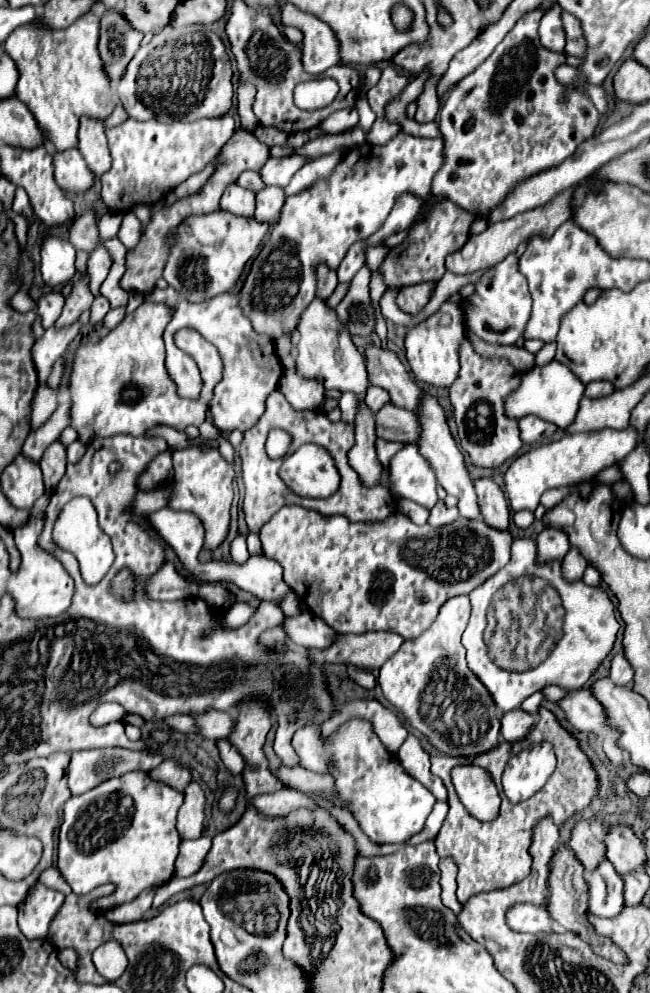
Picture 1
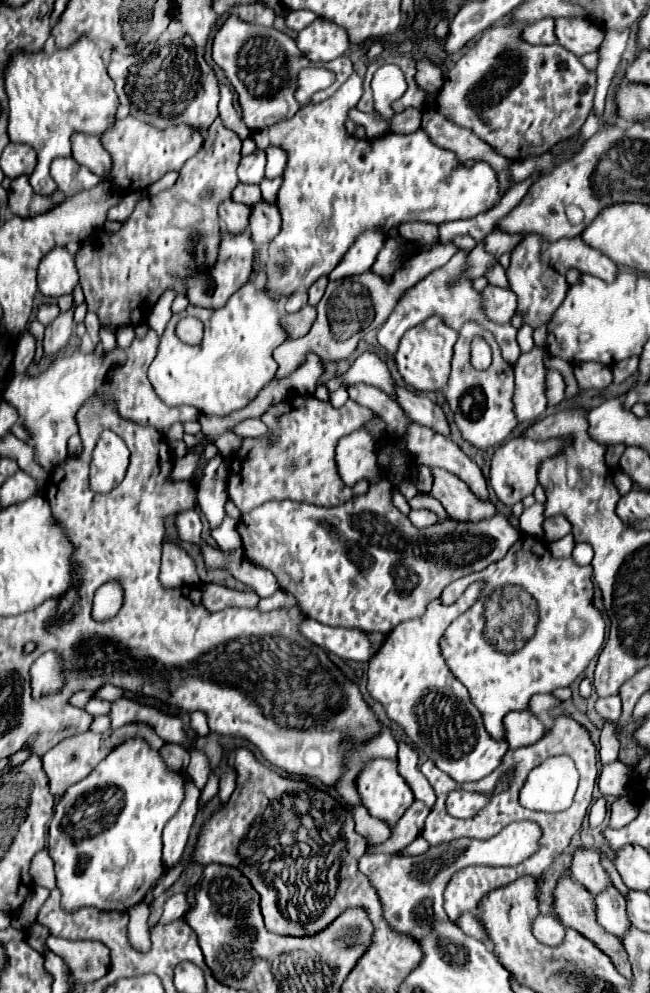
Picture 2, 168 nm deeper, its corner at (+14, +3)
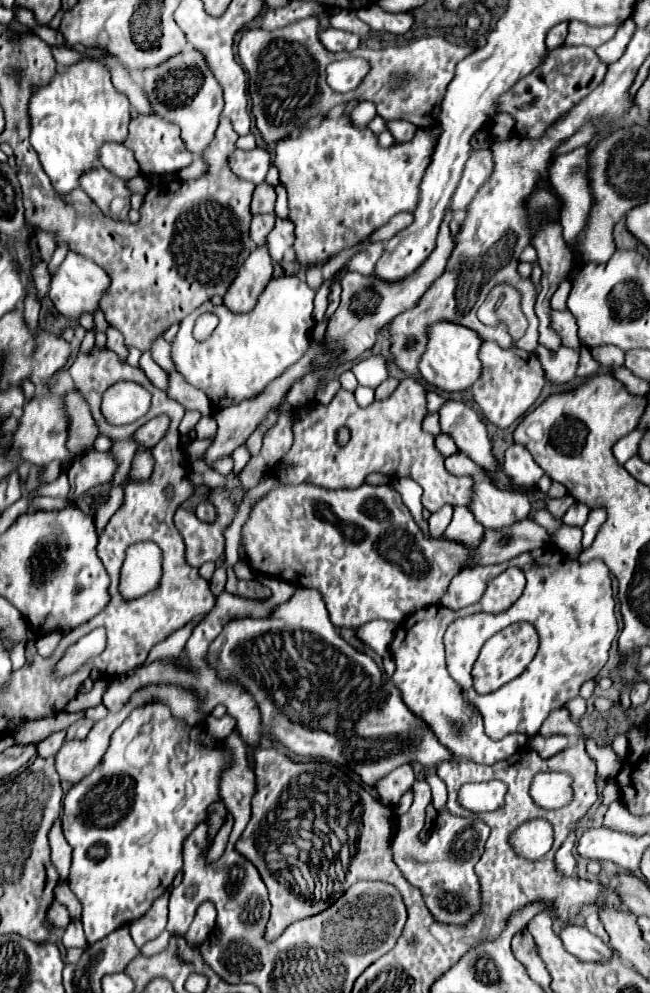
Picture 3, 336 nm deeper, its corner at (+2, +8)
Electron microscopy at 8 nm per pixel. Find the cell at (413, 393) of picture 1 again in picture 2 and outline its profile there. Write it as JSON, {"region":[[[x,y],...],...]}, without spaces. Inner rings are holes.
{"region":[[[394,384],[394,394],[396,394],[398,406],[412,422],[434,428],[434,432],[442,432],[444,436],[448,436],[450,430],[448,430],[446,416],[430,398],[426,398],[424,394],[416,394],[398,384]]]}

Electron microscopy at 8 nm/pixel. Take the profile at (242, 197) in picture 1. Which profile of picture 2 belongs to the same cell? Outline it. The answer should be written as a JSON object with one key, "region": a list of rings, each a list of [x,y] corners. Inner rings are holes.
{"region":[[[224,200],[218,208],[218,214],[220,214],[224,230],[228,230],[230,234],[238,234],[248,228],[250,206],[246,208],[246,204],[238,204],[234,200]]]}

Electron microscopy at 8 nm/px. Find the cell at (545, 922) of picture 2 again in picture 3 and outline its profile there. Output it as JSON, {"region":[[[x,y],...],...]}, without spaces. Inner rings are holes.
{"region":[[[566,925],[560,933],[560,939],[566,951],[570,951],[582,961],[602,965],[602,963],[608,963],[612,957],[612,949],[604,941],[600,941],[596,935],[592,935],[586,927]]]}

